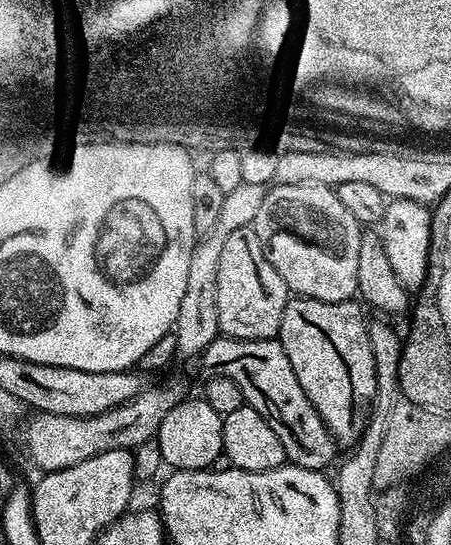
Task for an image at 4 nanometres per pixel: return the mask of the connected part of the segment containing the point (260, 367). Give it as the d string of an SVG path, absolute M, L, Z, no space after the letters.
M220 337L203 350L203 354L198 356L197 363L203 366L202 374L204 376L229 377L229 381L238 385L243 394L244 404L257 409L257 413L261 413L261 417L265 417L265 421L269 421L273 433L277 433L277 437L281 437L287 459L294 466L323 471L331 462L333 462L332 464L336 462L337 444L335 439L327 428L327 422L319 416L317 409L313 409L305 389L301 389L301 381L297 381L297 373L293 373L293 365L289 365L289 357L285 357L285 349L279 344L278 338L228 339Z

